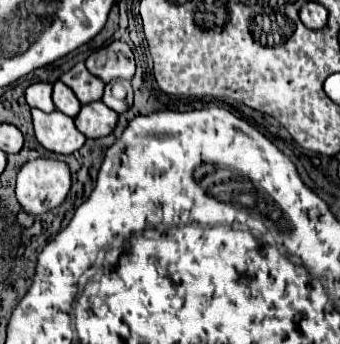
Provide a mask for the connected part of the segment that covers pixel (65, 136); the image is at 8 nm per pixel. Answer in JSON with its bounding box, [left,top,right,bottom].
[32,108,86,154]

